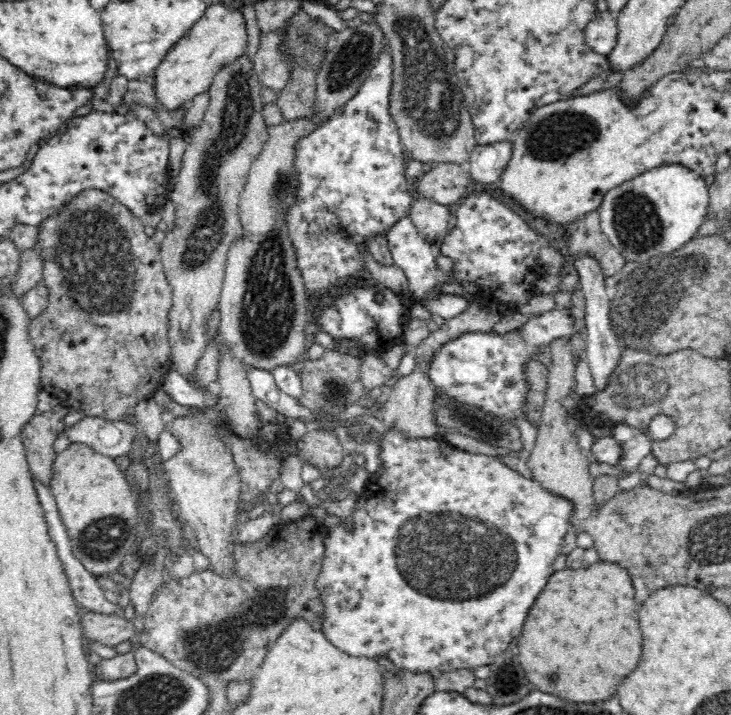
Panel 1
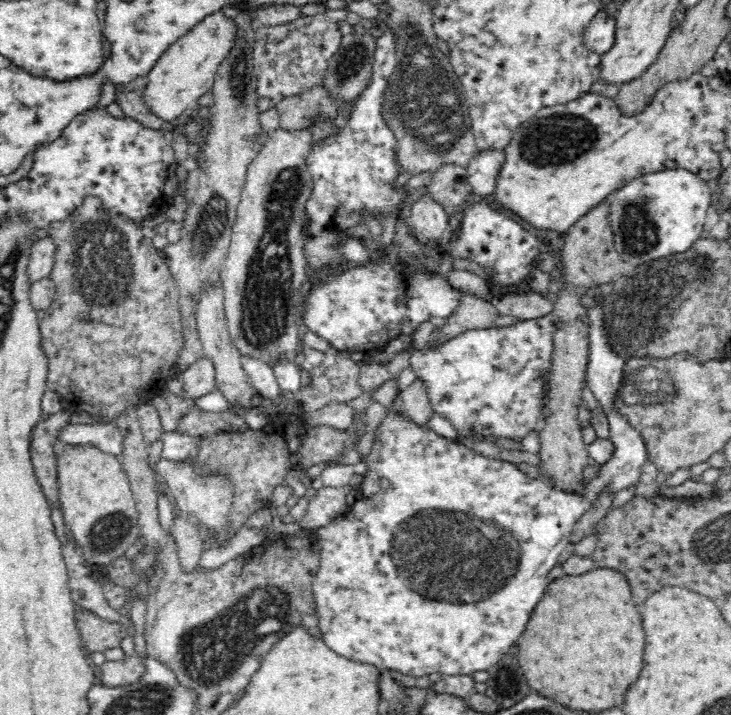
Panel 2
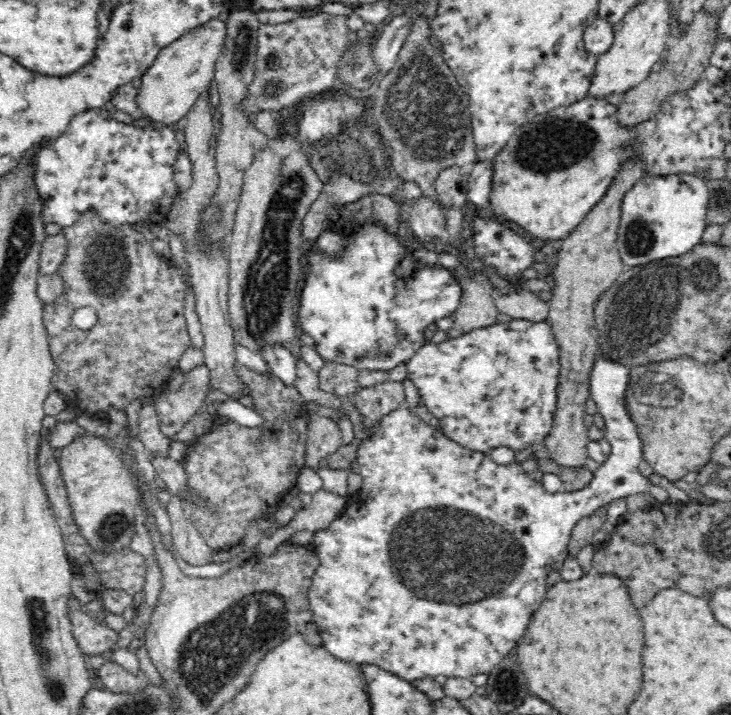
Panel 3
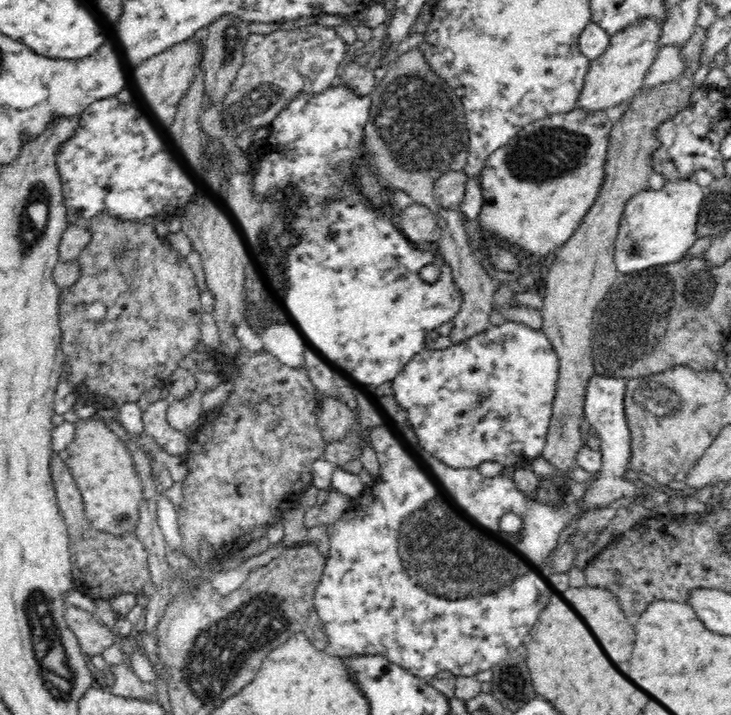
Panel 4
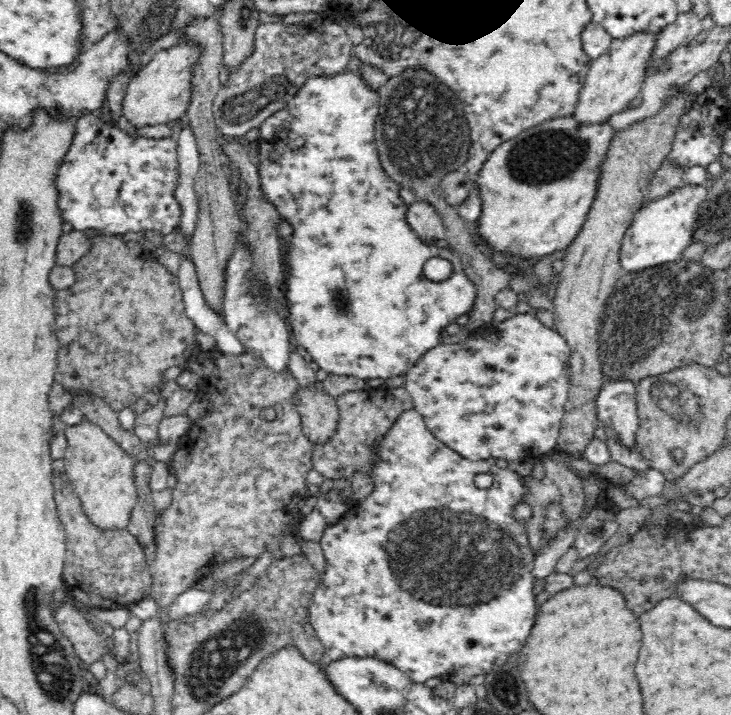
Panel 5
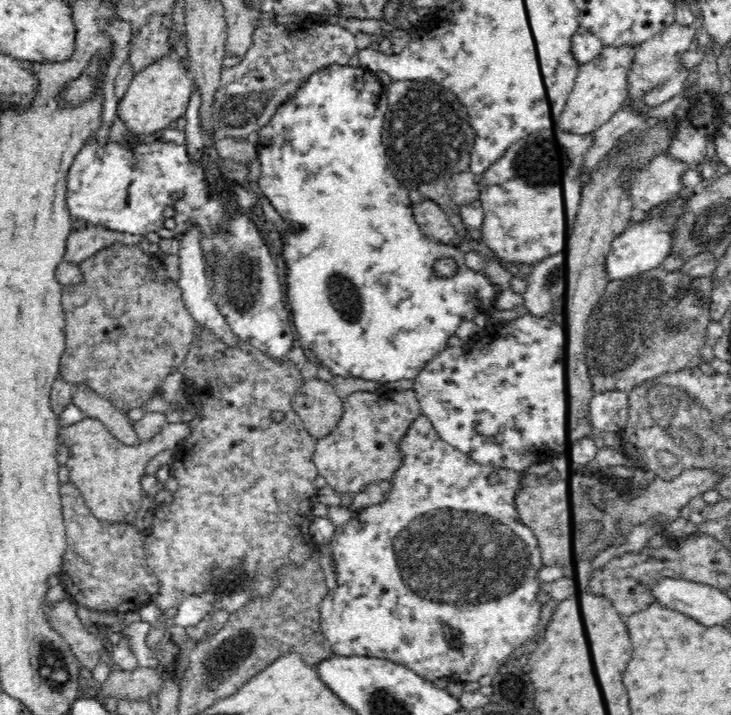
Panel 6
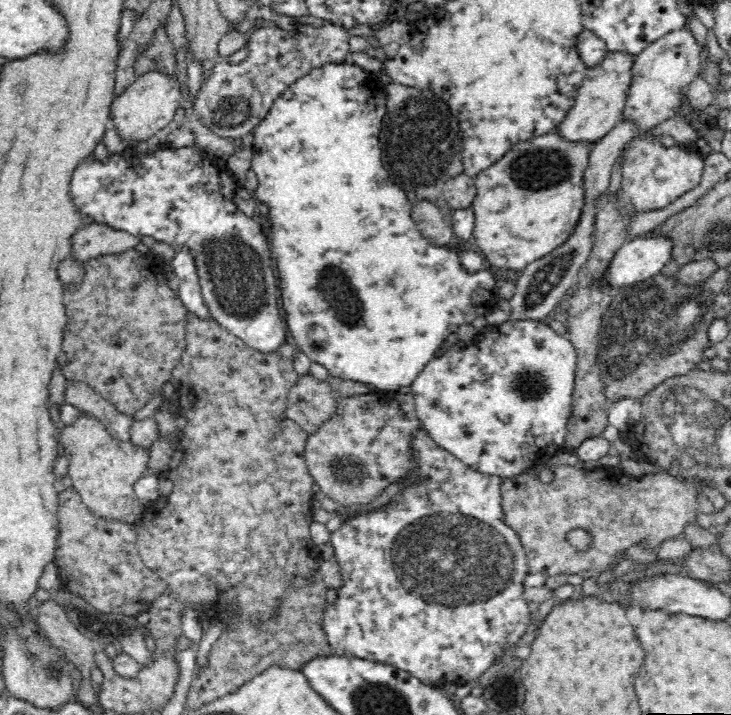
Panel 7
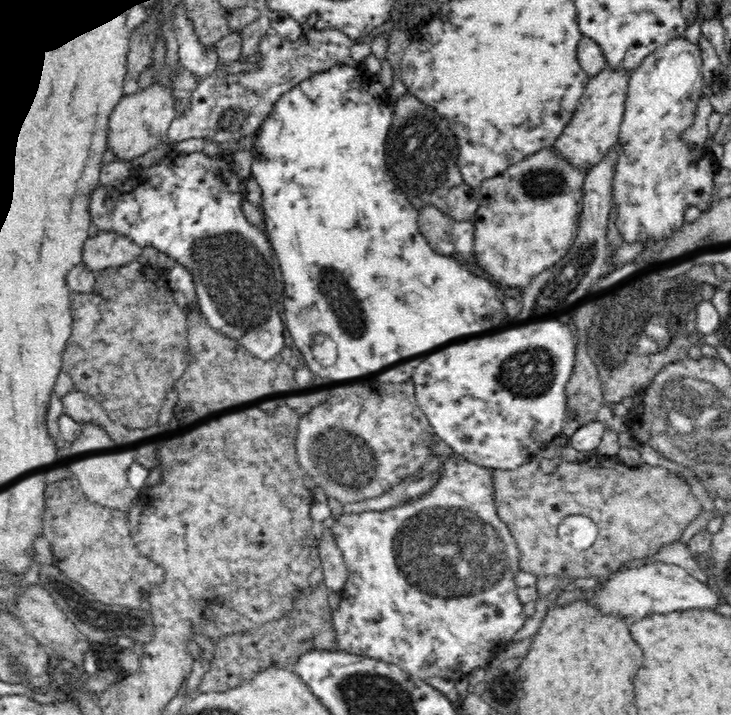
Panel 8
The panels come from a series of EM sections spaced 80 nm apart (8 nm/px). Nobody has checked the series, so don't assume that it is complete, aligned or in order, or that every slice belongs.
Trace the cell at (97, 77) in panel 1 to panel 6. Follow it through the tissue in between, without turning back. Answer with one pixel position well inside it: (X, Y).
(40, 28)

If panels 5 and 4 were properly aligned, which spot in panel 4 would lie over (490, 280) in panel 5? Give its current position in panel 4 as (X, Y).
(485, 284)

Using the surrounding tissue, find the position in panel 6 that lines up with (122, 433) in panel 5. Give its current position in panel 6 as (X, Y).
(125, 433)

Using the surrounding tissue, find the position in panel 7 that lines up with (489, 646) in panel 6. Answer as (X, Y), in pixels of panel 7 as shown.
(482, 647)

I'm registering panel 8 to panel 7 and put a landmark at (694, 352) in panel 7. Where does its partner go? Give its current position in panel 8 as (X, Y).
(689, 338)

